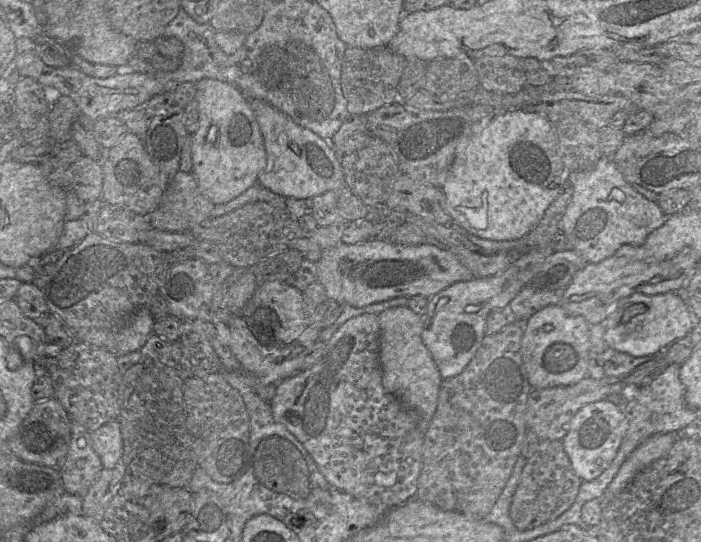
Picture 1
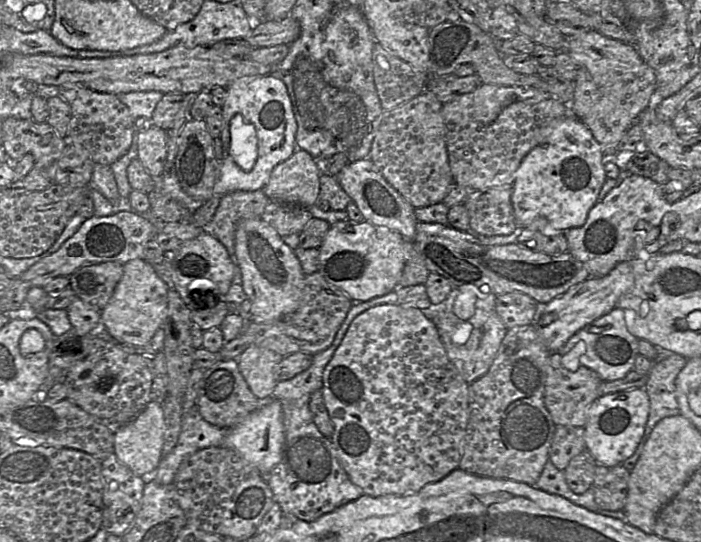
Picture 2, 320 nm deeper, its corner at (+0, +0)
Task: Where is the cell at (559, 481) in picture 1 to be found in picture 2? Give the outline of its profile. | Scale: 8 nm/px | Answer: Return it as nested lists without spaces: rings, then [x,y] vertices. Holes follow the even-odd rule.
[[[587,449],[572,458],[563,471],[569,488],[575,494],[585,493],[592,487],[596,467],[597,463]]]

